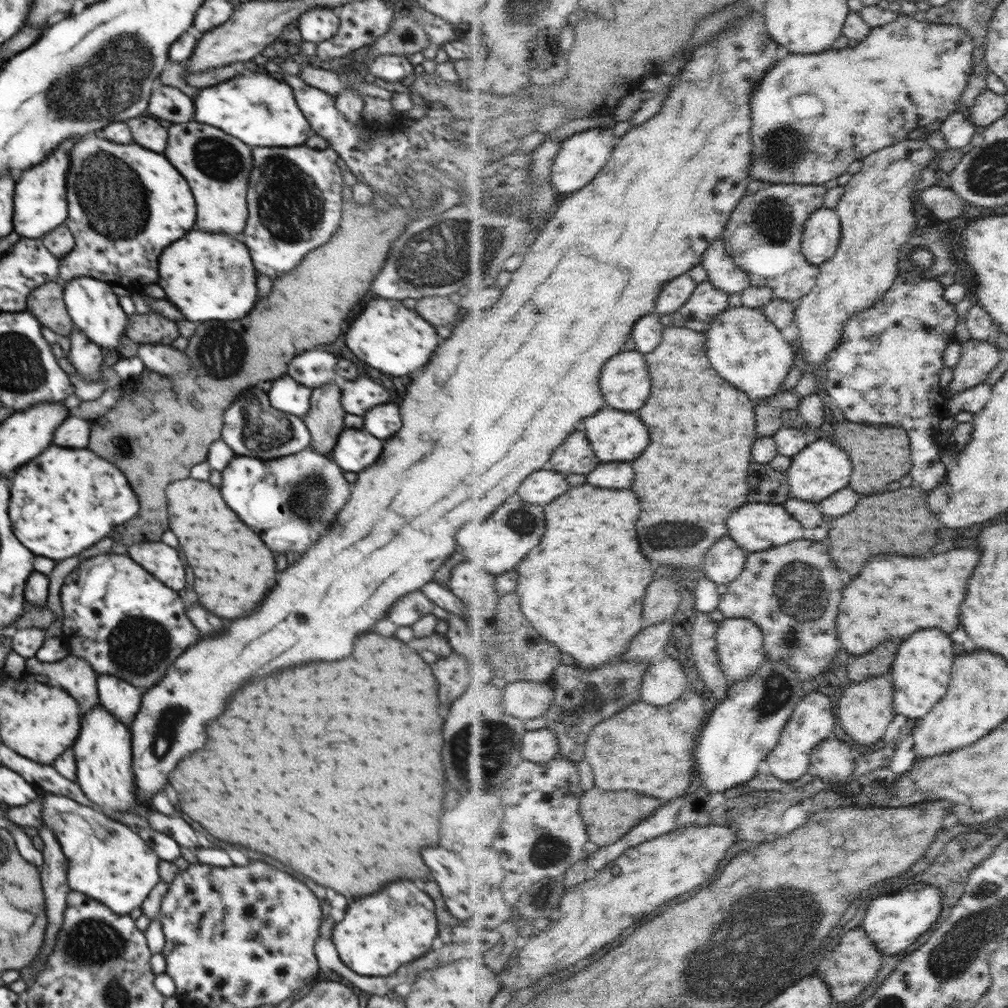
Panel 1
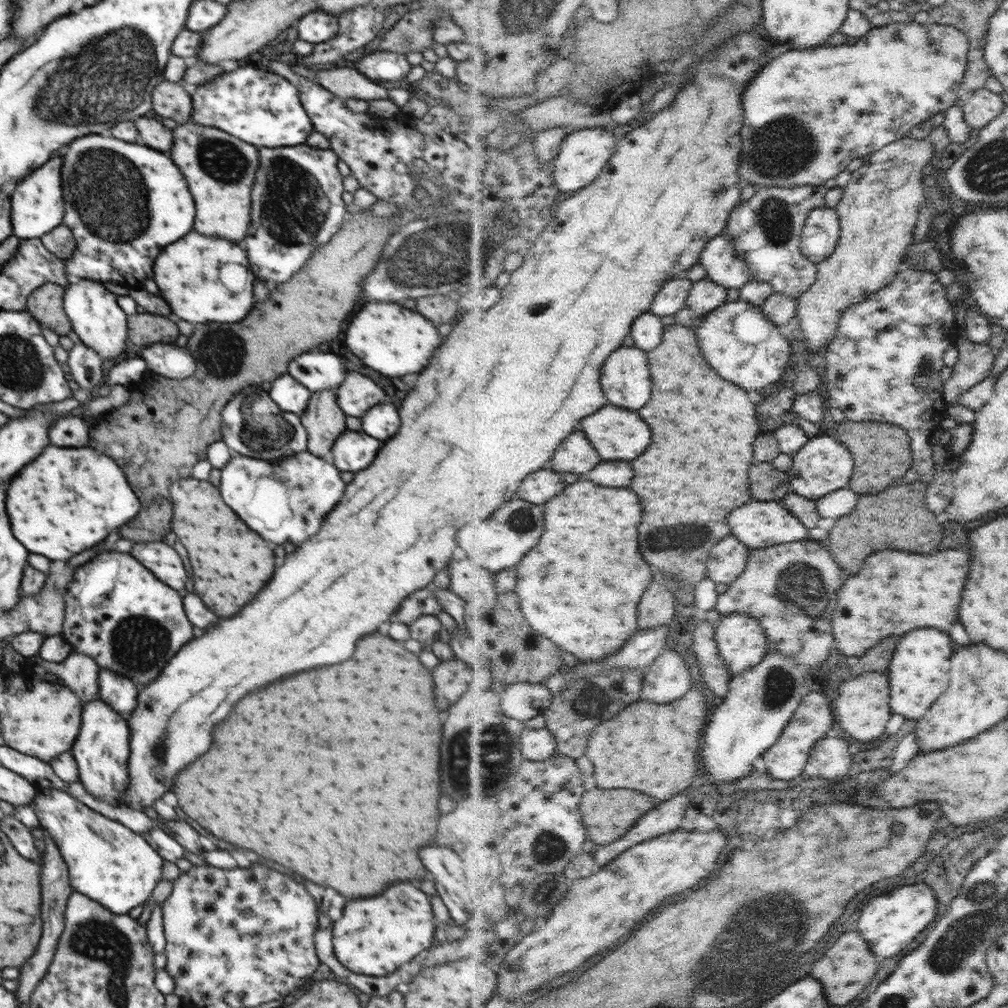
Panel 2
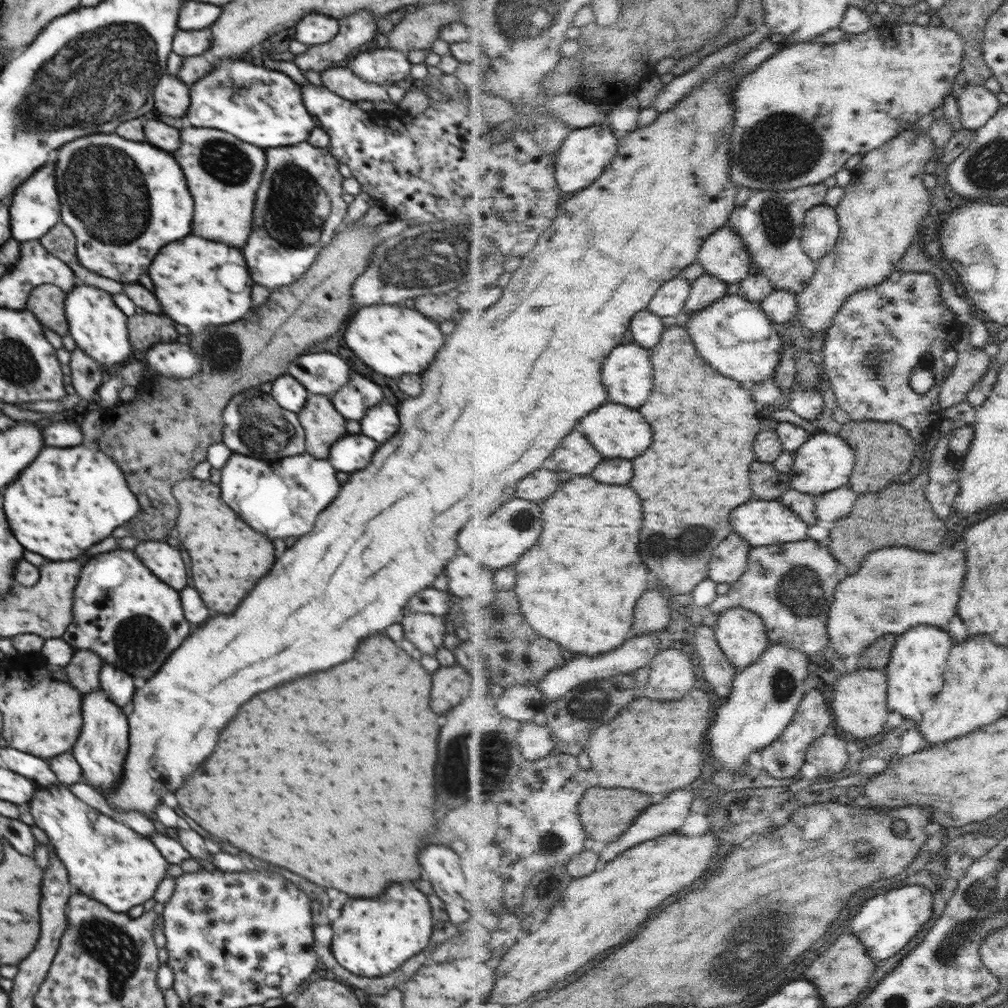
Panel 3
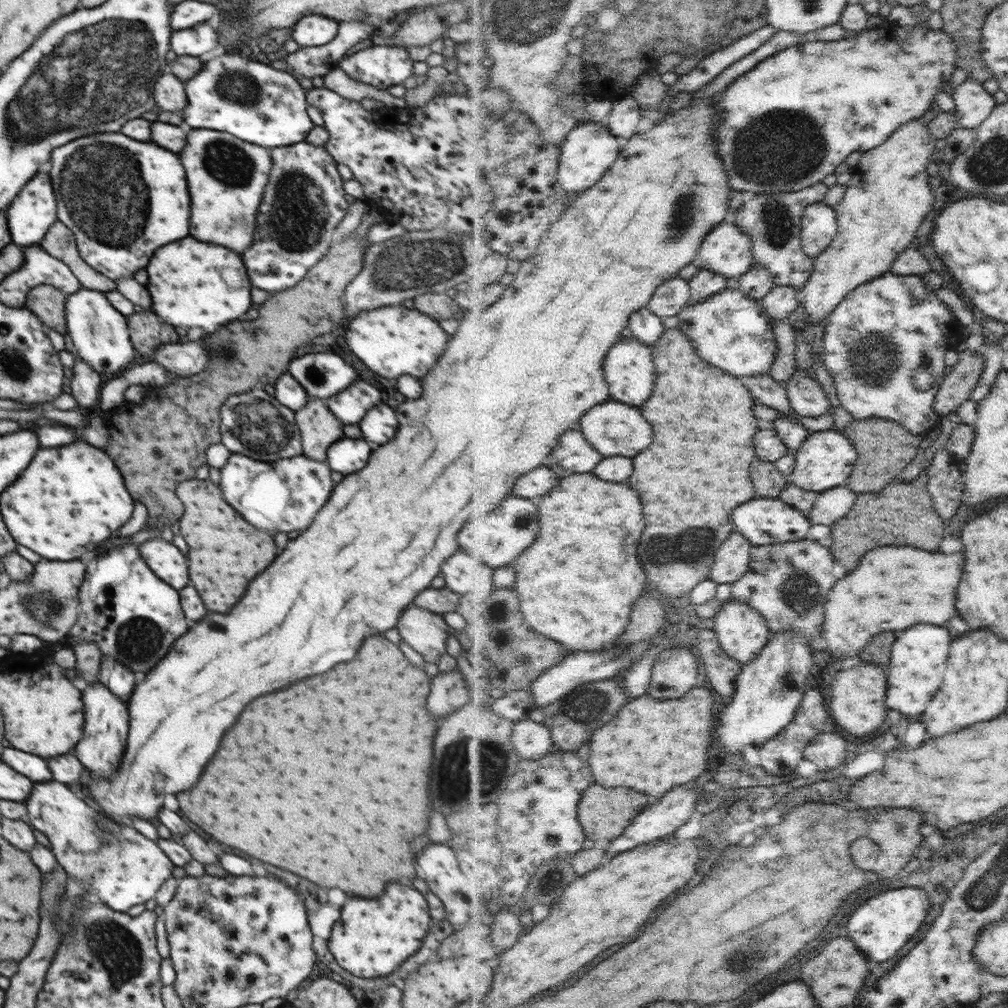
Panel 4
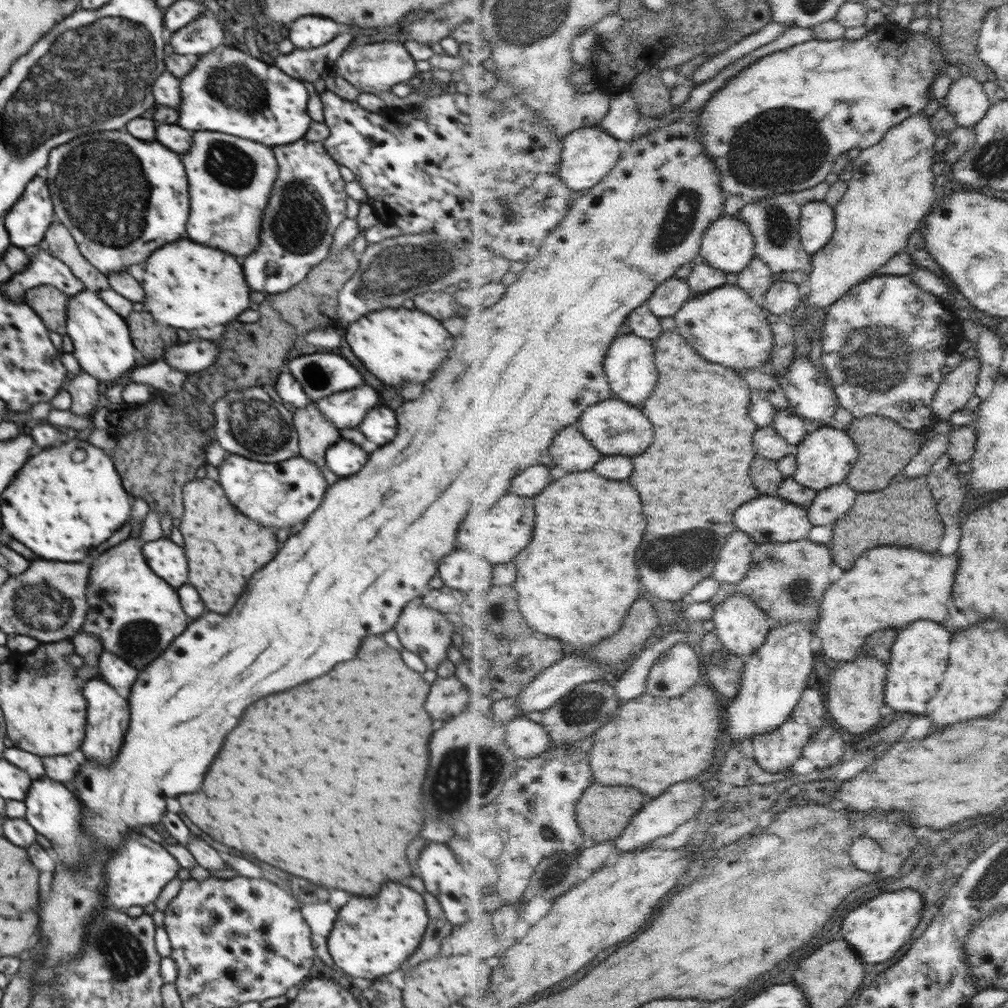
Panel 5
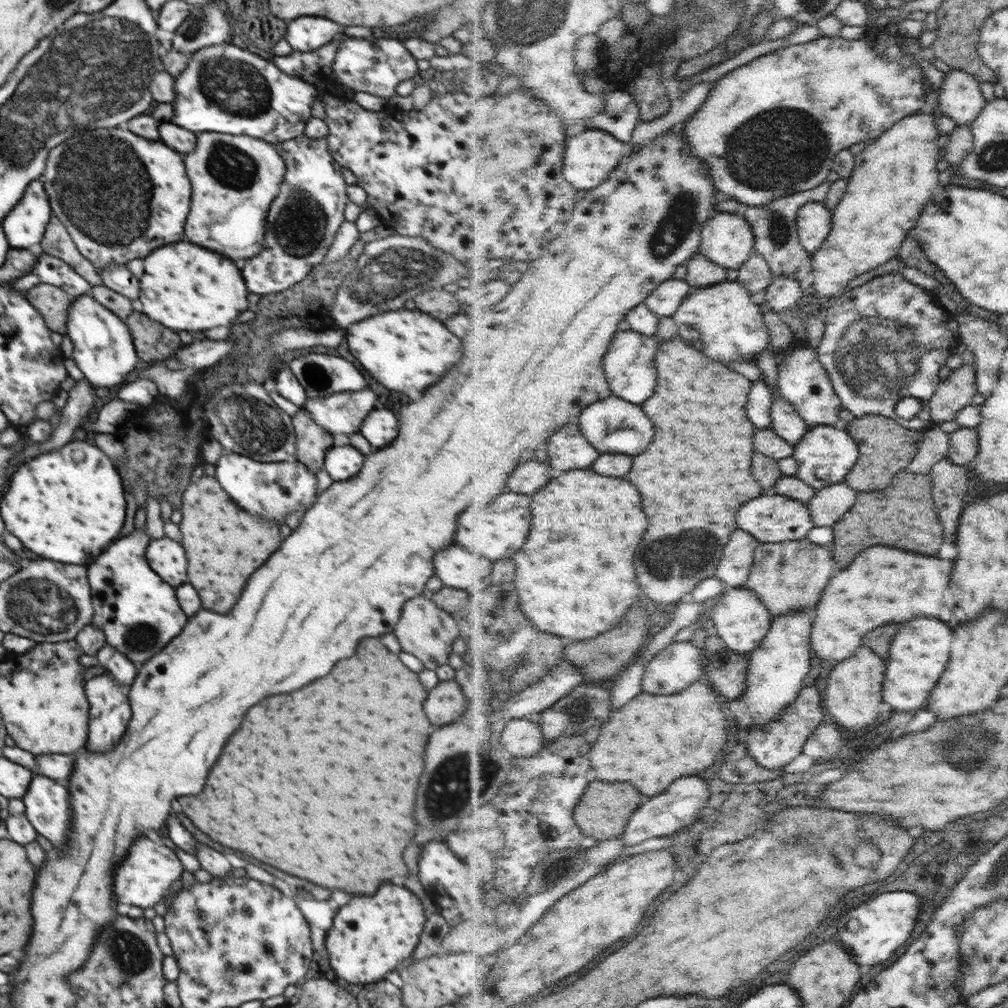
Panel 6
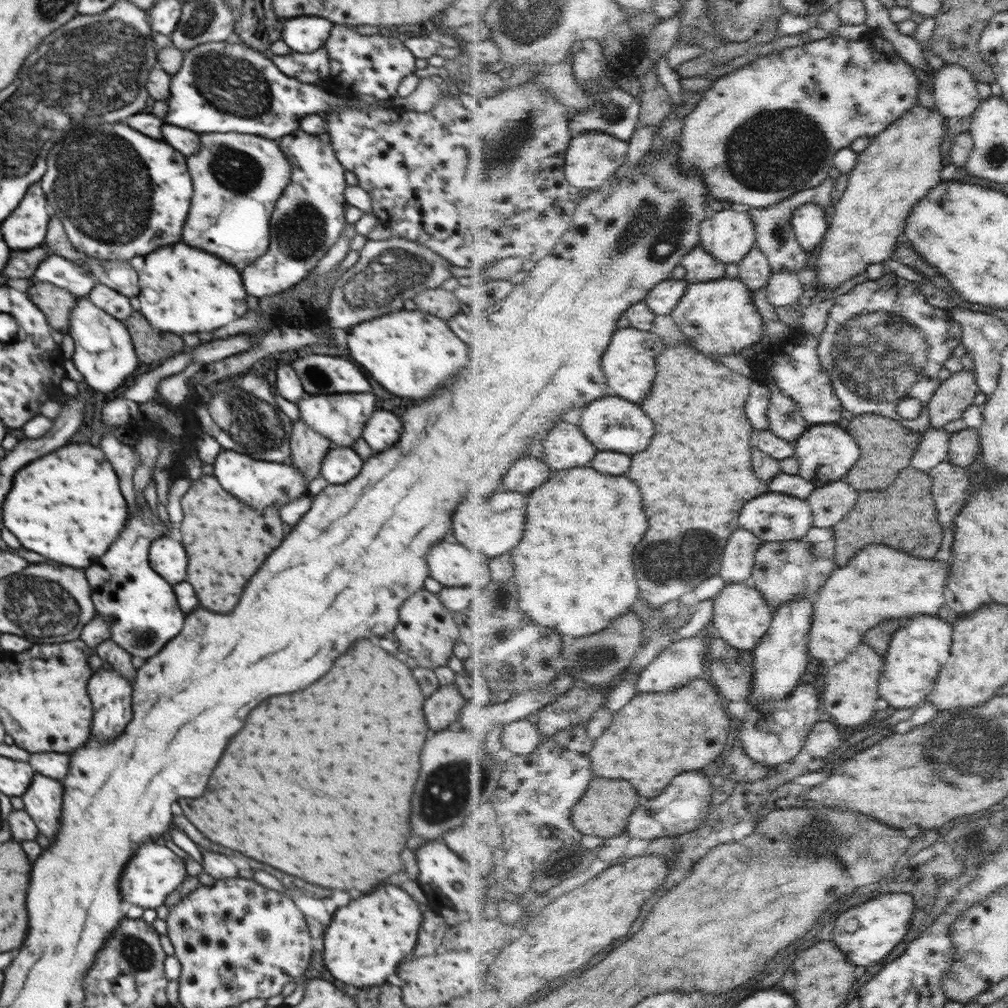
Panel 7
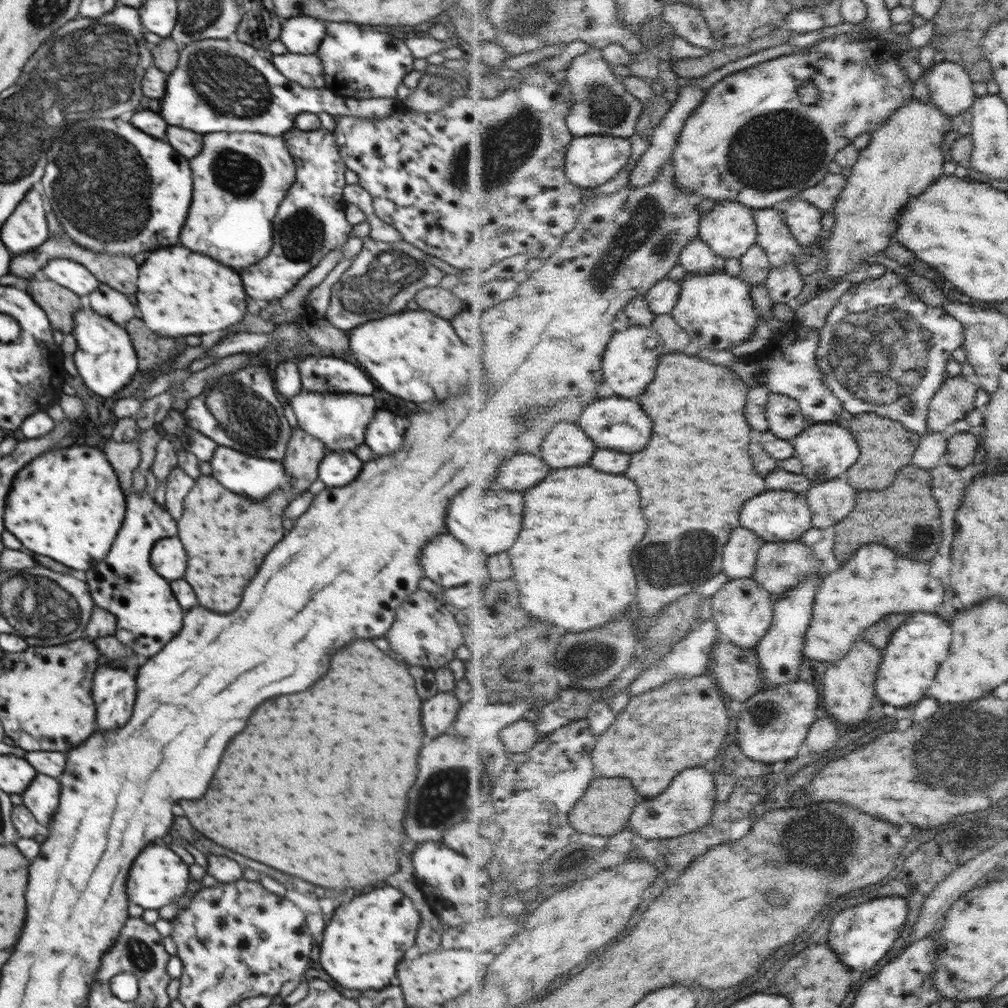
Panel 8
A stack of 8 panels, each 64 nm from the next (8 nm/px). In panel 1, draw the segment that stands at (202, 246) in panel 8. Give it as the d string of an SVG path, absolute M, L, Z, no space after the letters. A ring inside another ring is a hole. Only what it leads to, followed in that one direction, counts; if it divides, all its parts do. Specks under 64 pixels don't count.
M173 123L168 128L168 146L164 156L170 160L170 164L174 164L174 168L178 168L178 172L182 172L190 184L194 200L198 200L198 228L206 232L224 232L230 236L244 230L248 218L246 204L249 174L253 167L250 146L209 124Z

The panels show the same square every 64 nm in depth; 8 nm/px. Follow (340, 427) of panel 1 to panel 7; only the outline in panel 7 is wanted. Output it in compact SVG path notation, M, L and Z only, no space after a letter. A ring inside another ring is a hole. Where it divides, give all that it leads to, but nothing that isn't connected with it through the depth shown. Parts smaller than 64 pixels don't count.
M297 419L291 432L291 464L307 478L308 482L321 474L324 457L331 449L329 440L306 423Z

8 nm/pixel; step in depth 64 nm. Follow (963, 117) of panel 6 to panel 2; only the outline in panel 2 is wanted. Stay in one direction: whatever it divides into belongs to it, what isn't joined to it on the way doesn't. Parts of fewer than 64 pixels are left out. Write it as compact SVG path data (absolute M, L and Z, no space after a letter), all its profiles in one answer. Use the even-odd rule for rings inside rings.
M985 86L970 94L971 97L960 101L964 120L971 126L974 132L990 124L994 117L998 116L1005 107L1002 97Z

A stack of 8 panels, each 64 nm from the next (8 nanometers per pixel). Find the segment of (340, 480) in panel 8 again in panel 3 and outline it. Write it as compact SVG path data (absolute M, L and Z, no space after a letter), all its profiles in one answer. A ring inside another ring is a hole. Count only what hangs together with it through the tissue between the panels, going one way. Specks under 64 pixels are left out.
M362 432L346 434L331 445L328 460L337 471L350 474L362 470L372 460L378 444Z

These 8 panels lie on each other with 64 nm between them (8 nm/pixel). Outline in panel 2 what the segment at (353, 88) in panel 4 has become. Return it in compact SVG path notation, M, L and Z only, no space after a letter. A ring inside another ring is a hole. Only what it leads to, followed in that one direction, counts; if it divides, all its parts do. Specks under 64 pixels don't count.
M350 67L327 68L315 71L315 82L322 88L333 92L342 100L378 100L388 99L389 91L366 78L358 69Z

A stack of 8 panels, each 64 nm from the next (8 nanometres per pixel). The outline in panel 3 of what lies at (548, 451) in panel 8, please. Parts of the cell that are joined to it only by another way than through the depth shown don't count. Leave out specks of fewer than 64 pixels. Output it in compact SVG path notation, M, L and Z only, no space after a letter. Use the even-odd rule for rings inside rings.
M572 432L557 448L553 458L561 470L568 470L574 474L588 474L600 466L605 456L602 456L602 452L594 446L585 432Z

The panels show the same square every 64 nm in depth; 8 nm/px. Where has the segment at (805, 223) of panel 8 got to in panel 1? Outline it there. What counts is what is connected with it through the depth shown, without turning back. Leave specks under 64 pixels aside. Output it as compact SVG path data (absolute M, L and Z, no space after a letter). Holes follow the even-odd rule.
M824 206L810 218L803 237L803 247L810 262L821 267L837 255L841 240L840 214L836 209Z

